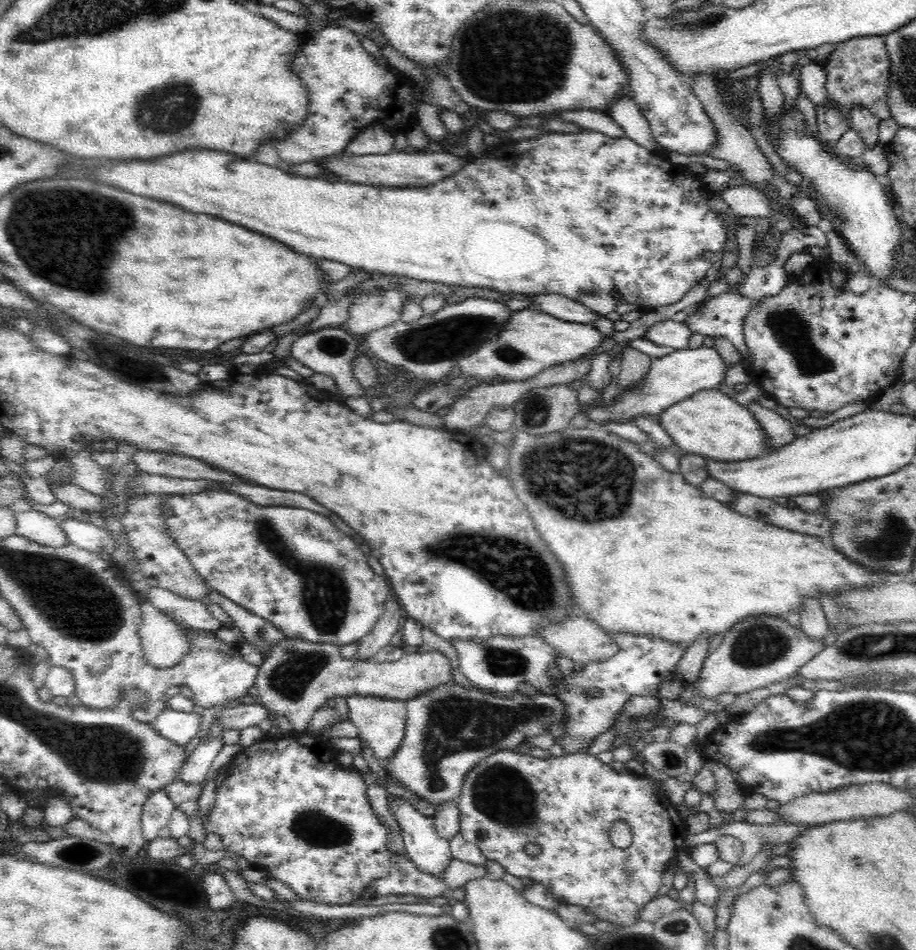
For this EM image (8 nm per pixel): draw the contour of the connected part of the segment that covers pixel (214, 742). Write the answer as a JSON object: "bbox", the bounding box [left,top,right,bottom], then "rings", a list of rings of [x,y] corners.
{"bbox":[180,737,224,784],"rings":[[[223,737],[203,738],[198,746],[190,752],[187,762],[180,772],[182,781],[190,784],[204,782],[206,774],[224,745]]]}

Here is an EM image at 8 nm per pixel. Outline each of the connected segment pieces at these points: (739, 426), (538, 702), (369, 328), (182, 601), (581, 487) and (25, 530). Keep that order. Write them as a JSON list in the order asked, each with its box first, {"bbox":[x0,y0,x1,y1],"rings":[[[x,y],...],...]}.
[{"bbox":[658,390,770,462],"rings":[[[700,390],[658,415],[659,424],[673,438],[680,453],[724,462],[752,460],[770,453],[768,435],[748,407],[718,390]]]},{"bbox":[382,683,566,805],"rings":[[[456,683],[444,684],[405,700],[404,740],[389,762],[382,762],[388,775],[434,805],[458,800],[466,774],[492,753],[517,751],[526,740],[546,734],[552,724],[564,726],[566,705],[556,695],[484,692]]]},{"bbox":[343,288,410,339],"rings":[[[376,288],[369,295],[354,294],[352,297],[349,319],[343,327],[359,339],[401,320],[404,302],[410,300],[410,296],[402,292],[385,288],[381,293]]]},{"bbox":[148,587,222,633],"rings":[[[162,587],[152,588],[148,597],[161,611],[171,614],[190,630],[216,633],[222,626],[208,611],[206,601],[189,599]]]},{"bbox":[505,425,899,649],"rings":[[[592,425],[586,428],[569,427],[562,432],[552,432],[552,434],[544,434],[544,436],[530,436],[527,432],[516,431],[514,442],[508,449],[509,459],[505,467],[509,468],[509,474],[506,477],[510,479],[513,491],[528,508],[527,512],[529,516],[532,516],[542,540],[550,546],[550,550],[566,568],[570,588],[576,596],[578,608],[588,612],[588,616],[594,622],[598,622],[598,625],[608,633],[650,635],[687,649],[701,637],[706,637],[706,639],[714,638],[716,635],[724,637],[736,624],[750,616],[784,618],[788,612],[800,613],[802,600],[806,600],[806,598],[819,600],[818,596],[822,592],[834,597],[840,590],[854,590],[854,588],[862,588],[862,586],[872,588],[874,584],[884,584],[884,582],[899,579],[899,577],[892,576],[890,572],[873,572],[849,560],[832,543],[827,543],[820,537],[788,531],[739,514],[725,503],[706,497],[700,489],[688,484],[680,472],[666,471],[649,453],[638,451],[632,443],[624,441],[622,437],[614,433],[608,433],[604,428]]]},{"bbox":[16,510,68,548],"rings":[[[36,510],[16,514],[16,535],[51,548],[60,548],[68,544],[68,537],[59,519],[50,518],[48,514]]]}]

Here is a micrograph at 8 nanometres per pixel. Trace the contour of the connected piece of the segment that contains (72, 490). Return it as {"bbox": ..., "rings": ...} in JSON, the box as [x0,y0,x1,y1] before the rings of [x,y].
{"bbox":[51,483,104,513],"rings":[[[52,483],[51,490],[53,490],[58,502],[65,503],[74,509],[100,513],[104,510],[103,498],[74,483]]]}

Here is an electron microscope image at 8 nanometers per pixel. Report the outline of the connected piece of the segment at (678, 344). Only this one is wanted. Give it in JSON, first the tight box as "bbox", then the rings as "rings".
{"bbox":[644,319,692,350],"rings":[[[670,319],[650,326],[644,337],[658,346],[670,346],[674,350],[684,350],[688,348],[688,340],[692,333],[686,322],[680,323]]]}

